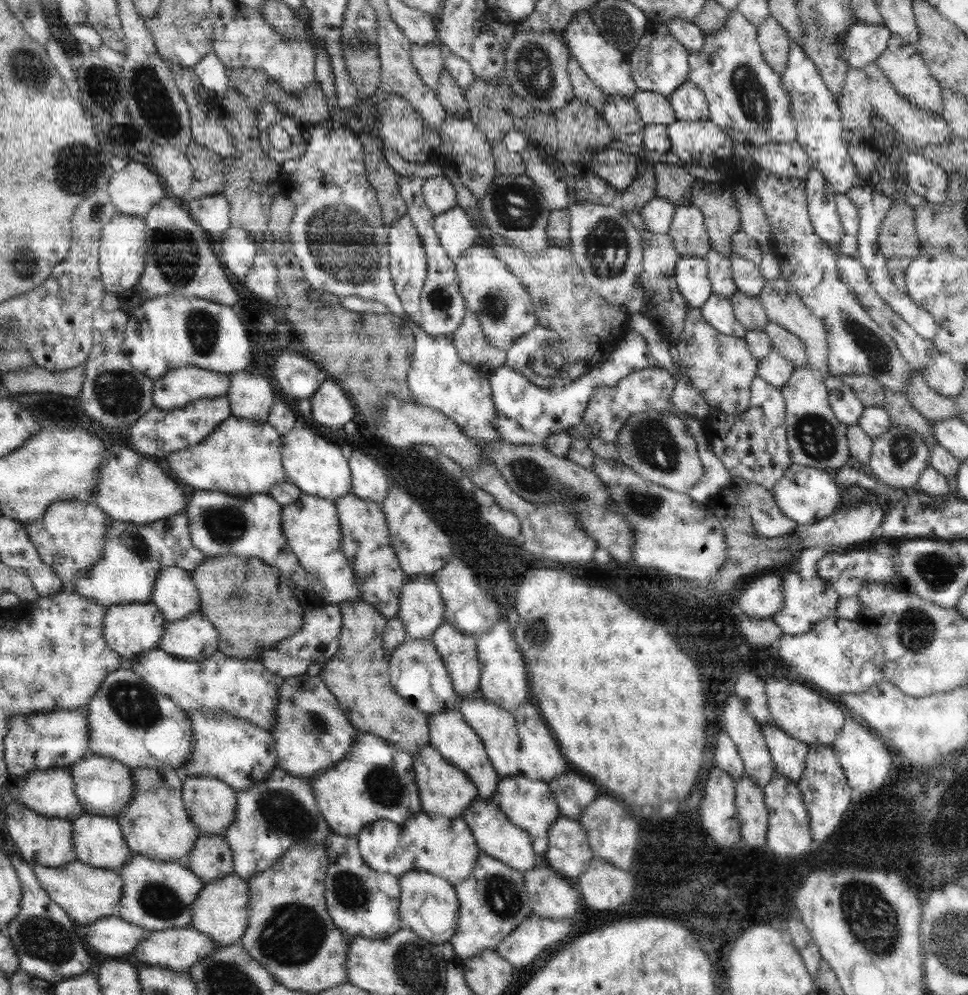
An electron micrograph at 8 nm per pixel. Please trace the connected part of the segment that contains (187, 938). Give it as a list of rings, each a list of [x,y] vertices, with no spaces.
[[[192,926],[147,931],[134,949],[137,960],[175,971],[187,971],[217,947],[209,936]]]

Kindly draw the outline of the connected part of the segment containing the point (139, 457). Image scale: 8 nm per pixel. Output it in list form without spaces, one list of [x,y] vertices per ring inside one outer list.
[[[108,444],[107,447],[109,450],[103,454],[92,500],[104,514],[124,523],[149,524],[185,512],[191,490],[164,471],[157,461],[149,460],[144,454],[123,445]]]

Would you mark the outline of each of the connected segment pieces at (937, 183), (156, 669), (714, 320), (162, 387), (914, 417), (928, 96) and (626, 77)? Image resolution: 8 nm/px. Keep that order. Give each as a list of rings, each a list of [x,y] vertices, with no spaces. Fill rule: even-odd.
[[[924,154],[903,155],[906,183],[916,194],[926,198],[926,202],[947,202],[949,175]]]
[[[154,648],[137,654],[130,661],[132,670],[144,682],[168,696],[182,710],[222,709],[266,731],[276,725],[276,705],[283,678],[268,670],[260,660],[238,660],[217,650],[203,662],[194,662]]]
[[[712,294],[699,310],[703,319],[710,326],[726,336],[743,338],[747,333],[746,328],[736,320],[731,303],[725,297]]]
[[[181,367],[153,381],[153,406],[172,411],[193,400],[227,396],[229,386],[228,375],[204,368]]]
[[[883,387],[885,401],[883,409],[889,414],[892,426],[903,424],[910,426],[914,432],[921,434],[928,446],[937,444],[933,435],[933,423],[924,418],[902,392],[894,392]]]
[[[892,35],[884,52],[875,62],[900,96],[908,99],[920,108],[931,110],[935,114],[940,115],[943,112],[942,88],[930,74],[929,68],[924,64],[922,57],[916,52],[913,45],[906,43],[900,36]]]
[[[590,11],[579,12],[572,16],[566,28],[560,29],[566,46],[571,52],[582,70],[590,77],[590,80],[602,89],[605,95],[632,97],[638,90],[631,75],[628,57],[612,42],[601,36],[600,30],[594,24]]]

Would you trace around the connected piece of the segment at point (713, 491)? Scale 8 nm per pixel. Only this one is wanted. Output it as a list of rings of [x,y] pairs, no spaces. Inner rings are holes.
[[[686,414],[684,421],[697,442],[697,451],[704,469],[702,478],[688,490],[687,495],[706,504],[714,495],[720,494],[732,478],[724,464],[714,454],[701,420],[693,414]]]

